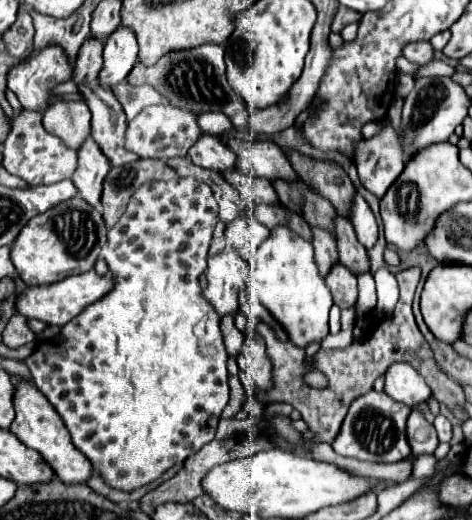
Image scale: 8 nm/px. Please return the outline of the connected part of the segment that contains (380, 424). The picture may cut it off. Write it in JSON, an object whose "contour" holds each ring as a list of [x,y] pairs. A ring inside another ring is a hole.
{"contour":[[[370,391],[358,397],[342,423],[338,437],[334,439],[332,447],[338,455],[356,457],[360,461],[374,461],[374,463],[396,463],[408,459],[412,455],[410,445],[406,441],[406,417],[410,415],[410,407],[390,399],[386,393]]]}

